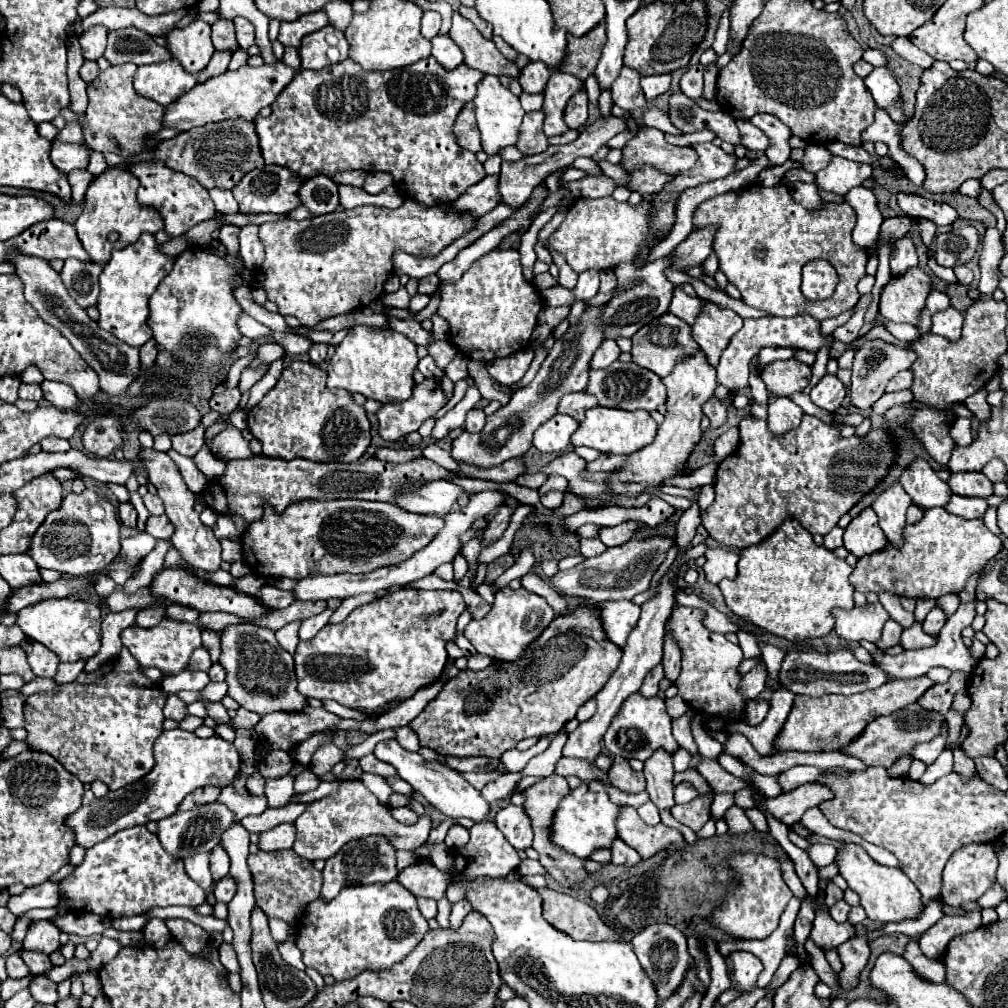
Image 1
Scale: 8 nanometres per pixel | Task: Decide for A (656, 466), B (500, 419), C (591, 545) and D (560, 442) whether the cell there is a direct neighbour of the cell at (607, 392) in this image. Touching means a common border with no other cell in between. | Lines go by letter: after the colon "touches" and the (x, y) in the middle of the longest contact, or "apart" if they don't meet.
A: touches (666, 390)
B: touches (588, 380)
C: apart
D: apart

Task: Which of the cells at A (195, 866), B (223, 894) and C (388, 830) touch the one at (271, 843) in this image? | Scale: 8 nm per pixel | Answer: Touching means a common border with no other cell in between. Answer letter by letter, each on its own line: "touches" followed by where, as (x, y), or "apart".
A: apart
B: apart
C: touches (296, 835)

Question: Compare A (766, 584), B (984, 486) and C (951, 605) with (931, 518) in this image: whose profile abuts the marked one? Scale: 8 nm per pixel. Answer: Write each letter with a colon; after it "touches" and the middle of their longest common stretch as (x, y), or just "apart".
A: touches (849, 581)
B: apart
C: touches (945, 595)

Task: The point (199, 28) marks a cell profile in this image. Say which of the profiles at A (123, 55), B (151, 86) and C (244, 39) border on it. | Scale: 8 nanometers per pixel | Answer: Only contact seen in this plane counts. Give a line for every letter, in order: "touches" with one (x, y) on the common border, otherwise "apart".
A: touches (168, 50)
B: touches (182, 66)
C: apart

